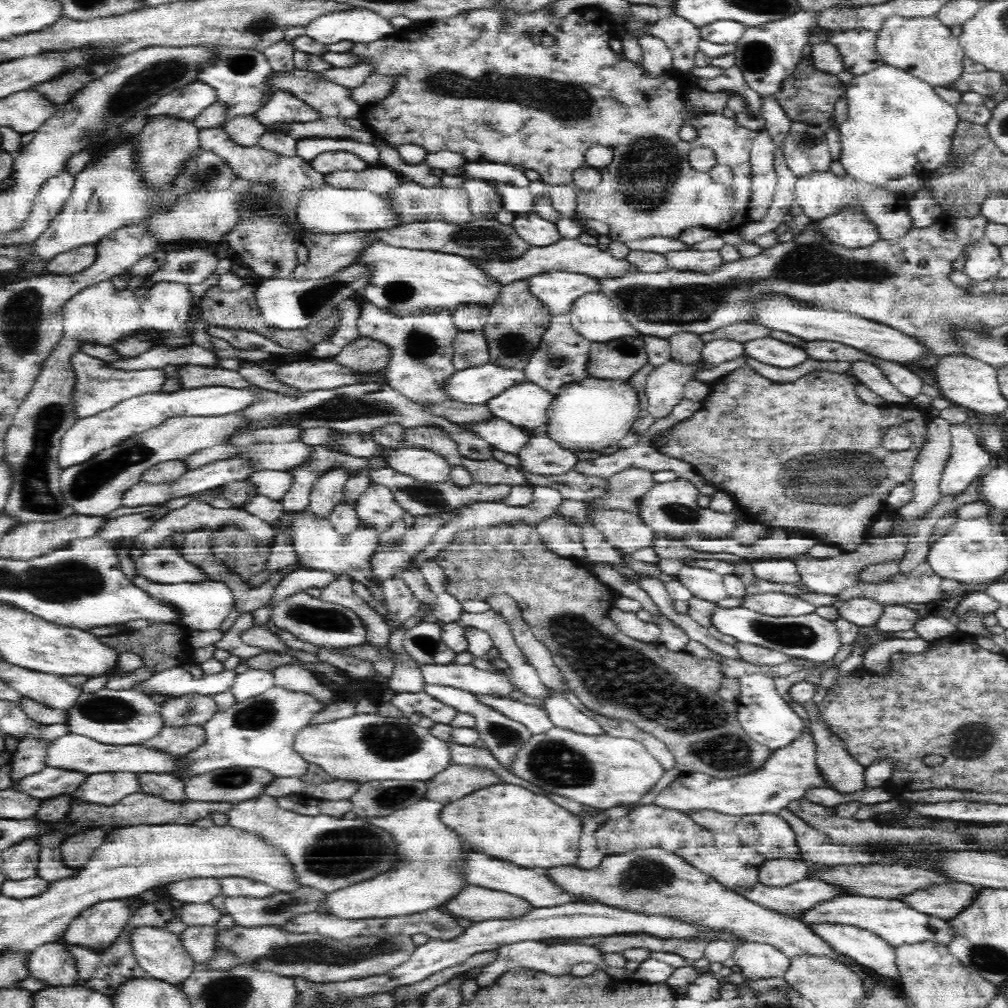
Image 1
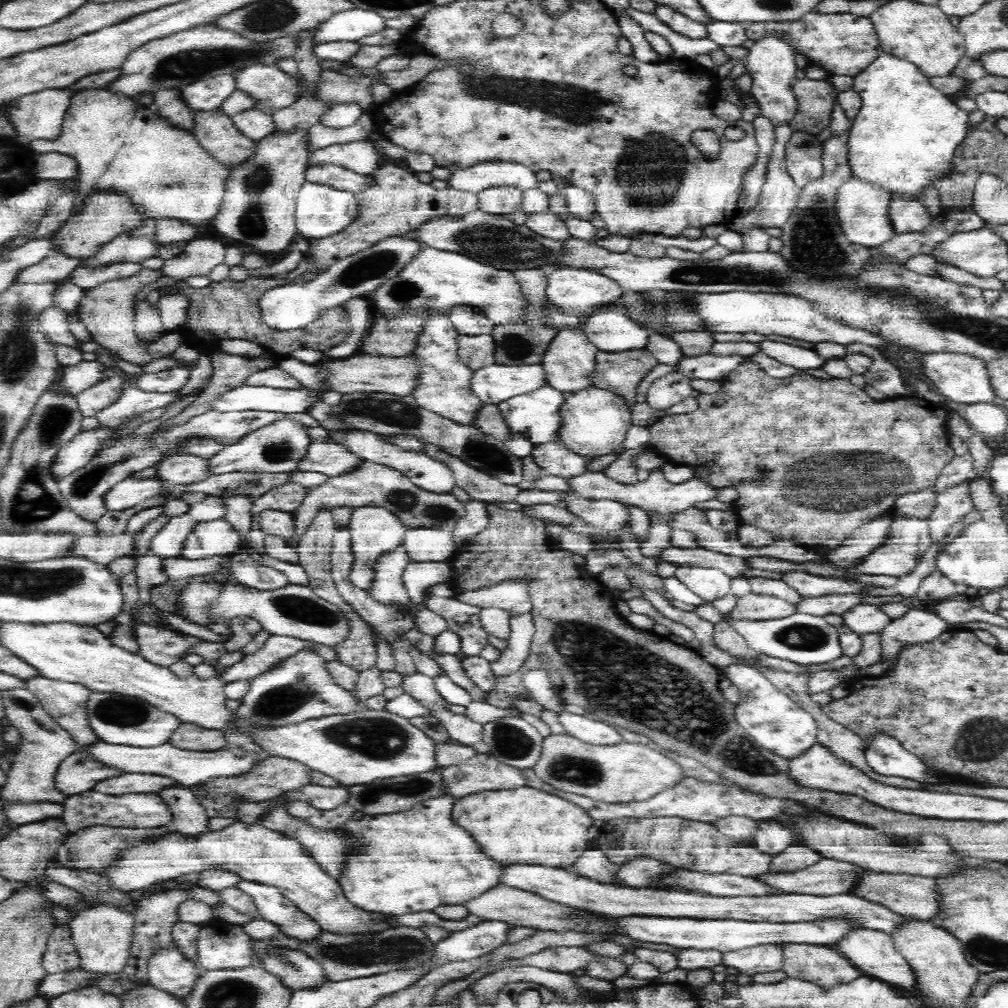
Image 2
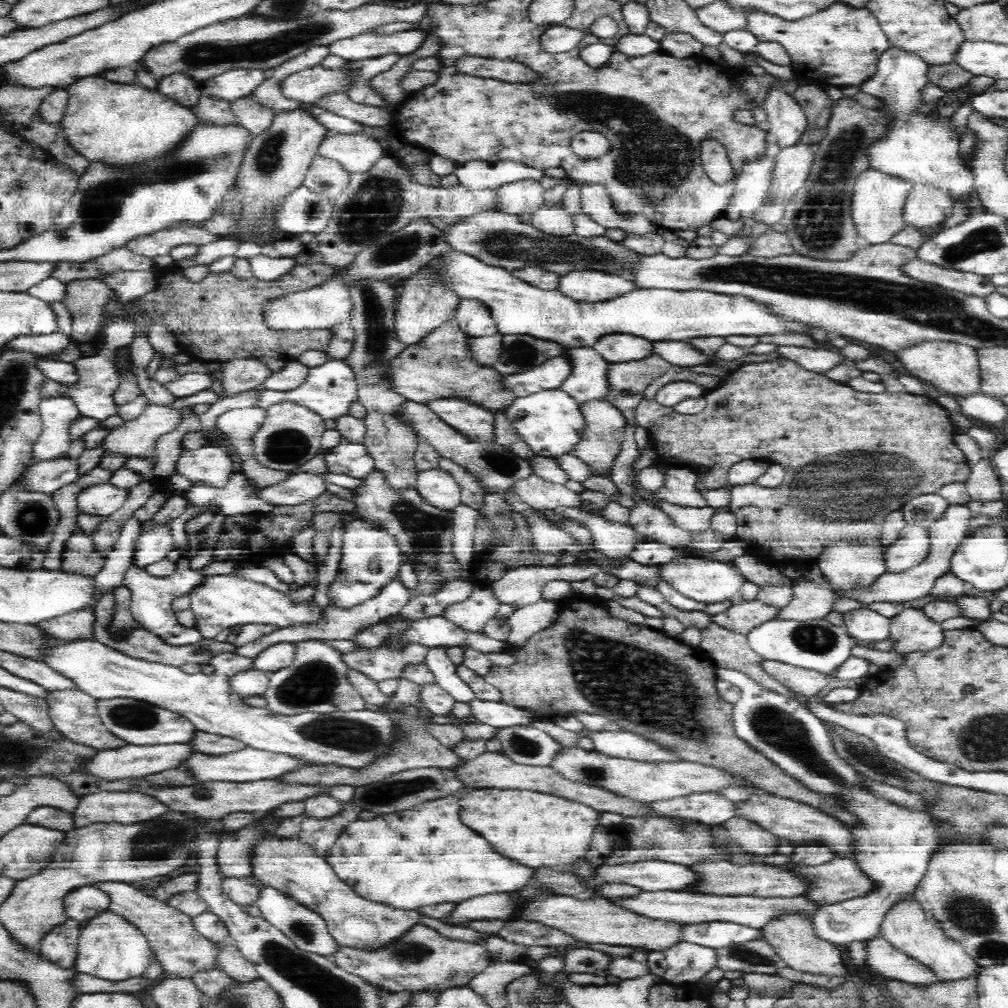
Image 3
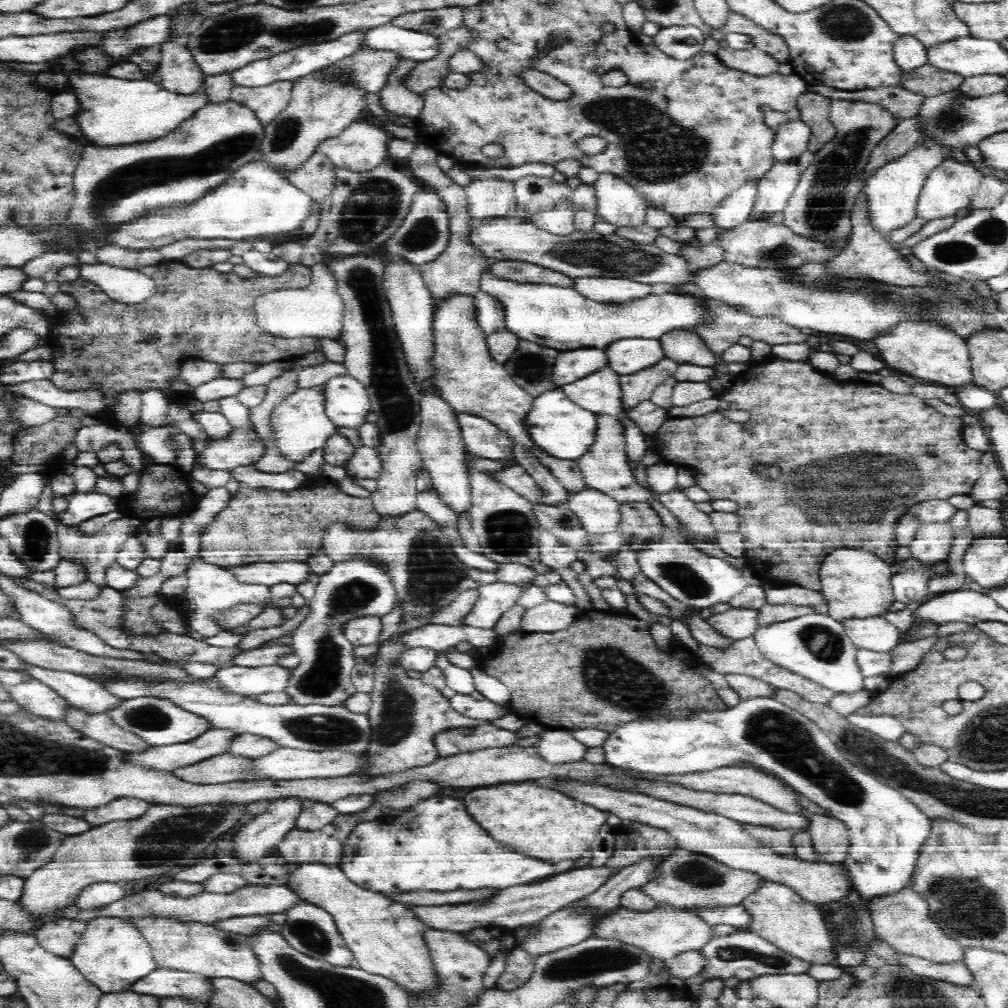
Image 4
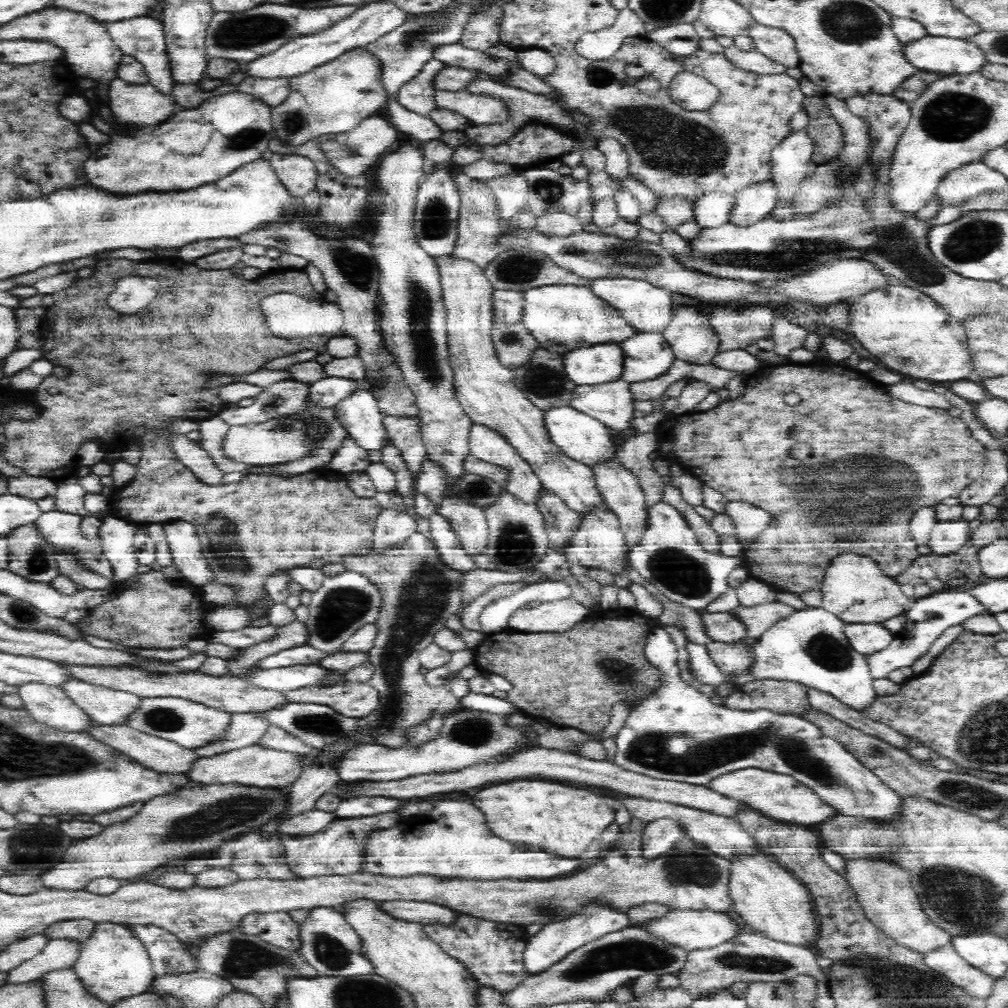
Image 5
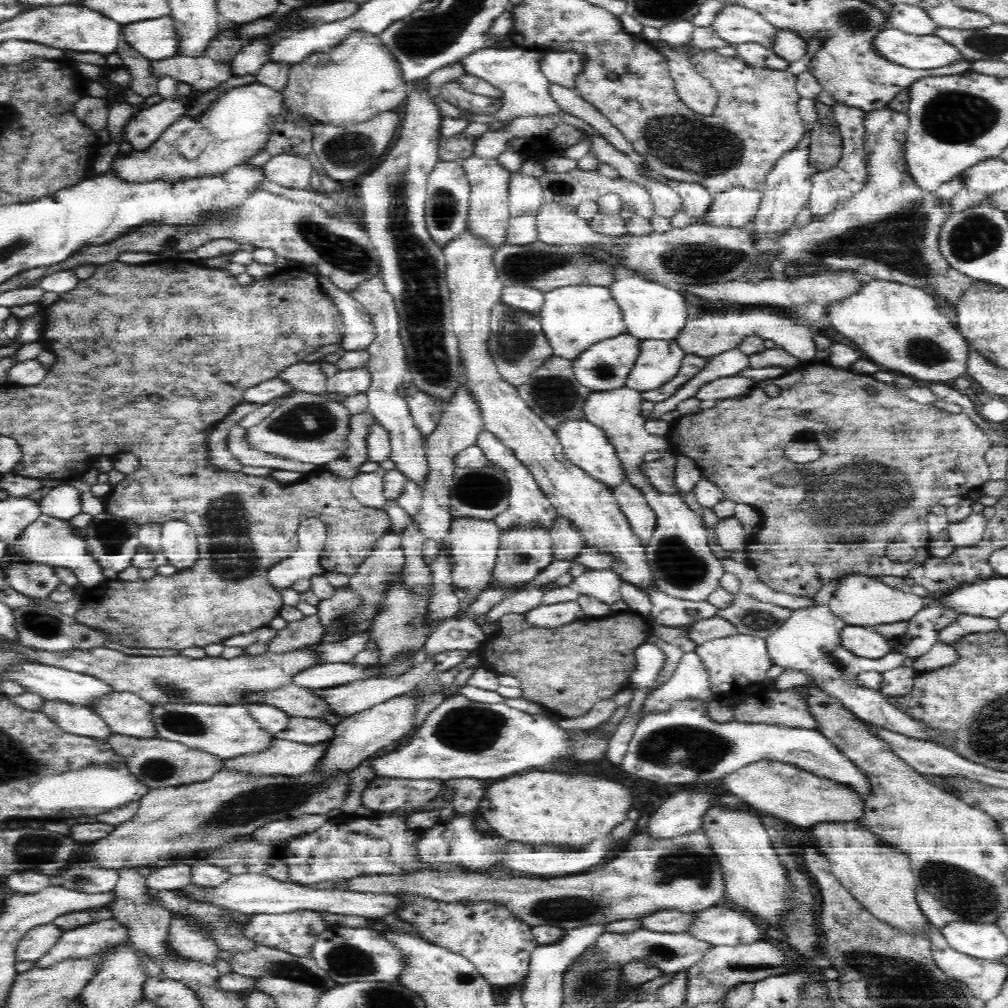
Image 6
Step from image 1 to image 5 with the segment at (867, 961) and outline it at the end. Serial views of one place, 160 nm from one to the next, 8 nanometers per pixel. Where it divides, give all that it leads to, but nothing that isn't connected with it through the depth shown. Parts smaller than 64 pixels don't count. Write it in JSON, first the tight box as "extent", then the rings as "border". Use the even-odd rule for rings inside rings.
{"extent":[925,943,998,999],"border":[[[950,943],[925,953],[925,961],[930,968],[946,976],[951,984],[964,988],[968,995],[979,999],[990,997],[998,981],[994,975],[988,975],[962,958]]]}

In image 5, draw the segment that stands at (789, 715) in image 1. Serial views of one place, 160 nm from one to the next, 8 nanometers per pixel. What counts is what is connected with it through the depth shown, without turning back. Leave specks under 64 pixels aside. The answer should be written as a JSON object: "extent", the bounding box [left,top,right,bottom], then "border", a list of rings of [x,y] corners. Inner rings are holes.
{"extent":[613,627,900,818],"border":[[[657,627],[648,635],[644,645],[644,657],[648,664],[658,669],[660,684],[633,706],[624,727],[618,732],[618,749],[613,761],[617,766],[658,780],[705,787],[718,776],[730,775],[748,768],[763,769],[796,777],[796,780],[814,788],[824,802],[835,806],[842,815],[886,818],[896,814],[900,806],[900,794],[856,759],[840,741],[824,735],[820,728],[807,719],[776,715],[768,710],[729,710],[722,705],[712,704],[708,694],[698,692],[692,685],[686,685],[678,667],[676,645],[664,627]]]}

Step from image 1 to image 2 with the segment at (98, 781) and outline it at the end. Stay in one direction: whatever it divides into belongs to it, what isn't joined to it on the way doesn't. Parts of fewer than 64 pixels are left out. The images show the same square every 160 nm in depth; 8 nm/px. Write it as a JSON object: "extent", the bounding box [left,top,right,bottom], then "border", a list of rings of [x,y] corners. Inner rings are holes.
{"extent":[93,773,184,795],"border":[[[130,773],[116,778],[101,780],[93,788],[104,794],[122,795],[130,793],[156,793],[168,788],[184,787],[183,784],[170,776],[152,773]]]}

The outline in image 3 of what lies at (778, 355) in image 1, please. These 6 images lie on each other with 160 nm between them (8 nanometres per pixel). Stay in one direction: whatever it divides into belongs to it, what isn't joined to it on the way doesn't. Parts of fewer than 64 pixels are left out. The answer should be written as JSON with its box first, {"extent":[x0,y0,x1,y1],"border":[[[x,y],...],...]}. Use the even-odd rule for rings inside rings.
{"extent":[779,346,845,372],"border":[[[779,346],[779,356],[786,356],[790,360],[796,360],[800,366],[804,366],[806,370],[812,370],[812,372],[826,372],[834,366],[838,366],[842,360],[845,360],[843,356],[831,352],[824,348],[798,348],[798,346]]]}

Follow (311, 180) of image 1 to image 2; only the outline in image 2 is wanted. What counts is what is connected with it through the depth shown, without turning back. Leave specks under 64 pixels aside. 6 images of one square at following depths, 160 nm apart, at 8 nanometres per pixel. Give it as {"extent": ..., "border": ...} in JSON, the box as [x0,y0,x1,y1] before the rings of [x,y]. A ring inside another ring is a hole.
{"extent":[190,107,255,167],"border":[[[221,107],[196,110],[190,129],[206,150],[229,167],[254,152],[255,140],[246,136]]]}

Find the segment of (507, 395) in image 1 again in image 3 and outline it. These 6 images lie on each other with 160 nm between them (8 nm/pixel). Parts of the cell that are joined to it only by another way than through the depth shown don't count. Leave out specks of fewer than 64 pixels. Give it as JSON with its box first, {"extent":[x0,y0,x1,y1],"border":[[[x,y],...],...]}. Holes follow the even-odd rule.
{"extent":[505,388,586,460],"border":[[[561,388],[540,391],[520,397],[511,409],[507,410],[505,417],[512,423],[520,438],[525,440],[536,454],[560,460],[563,456],[570,455],[574,447],[584,440],[586,419],[582,405]]]}

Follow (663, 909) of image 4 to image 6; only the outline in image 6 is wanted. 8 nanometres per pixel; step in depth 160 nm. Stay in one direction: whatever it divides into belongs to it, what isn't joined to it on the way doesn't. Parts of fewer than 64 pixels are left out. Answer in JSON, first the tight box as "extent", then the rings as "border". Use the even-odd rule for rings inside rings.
{"extent":[689,904,765,946],"border":[[[716,904],[697,915],[698,922],[690,927],[689,933],[715,946],[747,945],[765,937],[760,936],[764,930],[762,924],[746,912],[737,912]]]}

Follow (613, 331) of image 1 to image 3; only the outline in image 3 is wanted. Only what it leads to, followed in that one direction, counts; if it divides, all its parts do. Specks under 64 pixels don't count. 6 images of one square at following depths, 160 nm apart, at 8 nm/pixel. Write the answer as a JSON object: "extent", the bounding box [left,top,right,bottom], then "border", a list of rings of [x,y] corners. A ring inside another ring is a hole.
{"extent":[594,334,655,364],"border":[[[629,334],[603,336],[594,349],[609,364],[640,362],[655,354],[652,341]]]}

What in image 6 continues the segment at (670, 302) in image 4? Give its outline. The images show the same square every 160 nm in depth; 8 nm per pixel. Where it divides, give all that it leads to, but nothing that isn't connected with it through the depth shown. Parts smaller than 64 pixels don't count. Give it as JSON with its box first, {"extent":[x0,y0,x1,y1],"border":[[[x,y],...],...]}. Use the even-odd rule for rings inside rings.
{"extent":[539,286,627,361],"border":[[[568,286],[546,293],[546,302],[539,313],[547,339],[559,358],[574,361],[582,352],[586,352],[593,344],[610,339],[627,332],[620,305],[615,301],[612,289],[606,286]]]}

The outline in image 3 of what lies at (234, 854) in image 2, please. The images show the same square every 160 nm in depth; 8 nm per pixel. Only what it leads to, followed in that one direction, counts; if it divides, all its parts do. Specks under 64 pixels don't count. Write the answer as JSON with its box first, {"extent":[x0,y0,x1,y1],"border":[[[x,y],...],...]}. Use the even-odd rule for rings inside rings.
{"extent":[253,837,421,953],"border":[[[272,837],[264,840],[255,851],[253,876],[320,913],[326,919],[329,933],[341,947],[368,953],[383,951],[393,947],[400,938],[420,925],[421,913],[415,909],[404,910],[360,896],[336,874],[326,858],[316,855],[310,847]]]}

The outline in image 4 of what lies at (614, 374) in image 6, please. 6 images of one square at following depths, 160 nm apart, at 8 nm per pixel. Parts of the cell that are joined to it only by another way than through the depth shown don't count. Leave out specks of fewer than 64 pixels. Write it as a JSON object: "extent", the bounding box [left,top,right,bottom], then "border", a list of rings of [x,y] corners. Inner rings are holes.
{"extent":[553,347,611,384],"border":[[[580,347],[571,351],[561,351],[553,378],[556,384],[572,384],[611,368],[606,347]]]}

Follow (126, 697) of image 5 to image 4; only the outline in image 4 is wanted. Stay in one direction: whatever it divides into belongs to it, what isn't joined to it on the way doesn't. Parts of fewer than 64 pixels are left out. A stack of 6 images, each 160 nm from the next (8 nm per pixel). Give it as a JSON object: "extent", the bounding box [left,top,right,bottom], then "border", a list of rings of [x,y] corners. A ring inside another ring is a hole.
{"extent":[30,666,126,716],"border":[[[30,666],[30,673],[34,678],[56,690],[72,708],[86,715],[108,716],[112,710],[122,708],[126,702],[126,699],[118,694],[108,691],[104,684],[79,674],[51,671],[34,666]]]}

